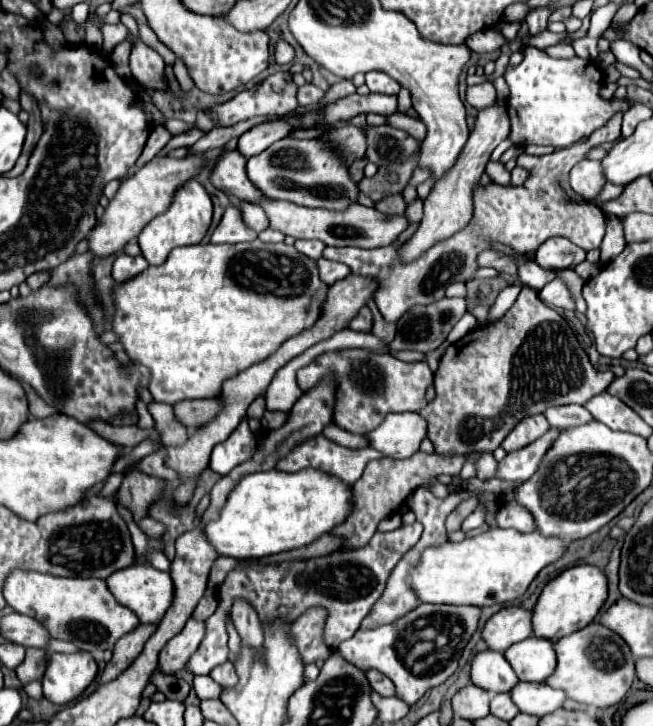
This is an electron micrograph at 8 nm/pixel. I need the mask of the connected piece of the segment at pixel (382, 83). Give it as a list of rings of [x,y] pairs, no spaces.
[[[382,72],[366,74],[366,86],[370,88],[370,92],[388,94],[388,96],[396,96],[400,92],[400,84],[396,80],[392,80],[390,76],[384,76]]]

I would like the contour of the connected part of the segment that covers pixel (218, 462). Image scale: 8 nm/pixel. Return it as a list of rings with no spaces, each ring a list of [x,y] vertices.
[[[244,416],[242,422],[238,424],[238,428],[232,432],[232,436],[228,436],[226,442],[220,442],[220,444],[214,446],[214,450],[210,454],[210,468],[216,474],[224,476],[234,466],[252,458],[256,448],[258,448],[258,444],[256,444],[254,434],[248,426],[248,418]]]

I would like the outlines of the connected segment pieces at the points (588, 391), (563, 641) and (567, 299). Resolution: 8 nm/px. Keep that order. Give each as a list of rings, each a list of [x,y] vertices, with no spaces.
[[[524,286],[514,306],[502,318],[478,326],[446,348],[434,376],[436,398],[420,414],[428,420],[428,438],[438,454],[466,456],[470,452],[494,452],[520,420],[544,414],[552,406],[586,404],[592,396],[604,392],[612,380],[612,372],[600,372],[592,366],[568,322],[554,308],[546,306],[536,290]]]
[[[588,624],[586,628],[560,638],[554,642],[556,650],[556,670],[548,680],[544,680],[550,688],[558,688],[566,692],[566,698],[594,706],[608,708],[618,704],[632,686],[636,678],[634,672],[634,656],[628,644],[610,628],[602,624]]]
[[[556,278],[556,280],[552,280],[550,284],[546,284],[546,286],[540,290],[540,298],[542,298],[546,304],[554,306],[554,308],[576,310],[572,292],[570,292],[570,288],[566,286],[566,282],[564,282],[562,278]]]

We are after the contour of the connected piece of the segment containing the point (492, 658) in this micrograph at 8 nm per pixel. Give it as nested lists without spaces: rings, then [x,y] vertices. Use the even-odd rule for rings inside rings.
[[[494,650],[478,652],[472,658],[470,680],[474,686],[488,690],[492,694],[510,692],[518,684],[518,676],[516,672],[512,672],[512,666],[500,652]]]

